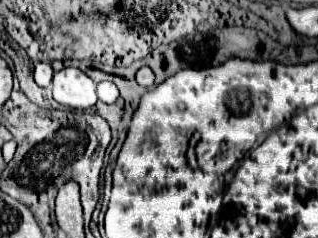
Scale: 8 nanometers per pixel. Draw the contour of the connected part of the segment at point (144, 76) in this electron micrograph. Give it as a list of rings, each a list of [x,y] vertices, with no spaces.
[[[143,66],[143,68],[139,68],[139,70],[137,70],[137,84],[141,84],[141,86],[149,88],[149,86],[153,86],[153,80],[155,80],[155,74],[153,74],[153,70],[151,70],[151,68]]]

